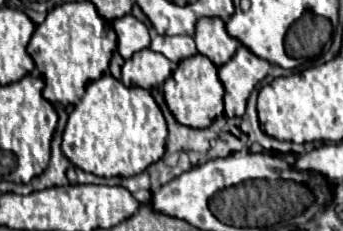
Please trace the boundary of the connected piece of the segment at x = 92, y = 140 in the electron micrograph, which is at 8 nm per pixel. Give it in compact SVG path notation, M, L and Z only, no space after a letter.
M105 73L95 83L89 83L83 99L71 111L67 127L63 131L61 149L75 167L79 167L87 173L93 173L93 175L99 175L105 179L133 177L163 157L165 139L167 139L167 123L165 123L163 113L157 107L155 99L151 97L151 93L141 87L125 87L121 81L117 81L115 77Z

